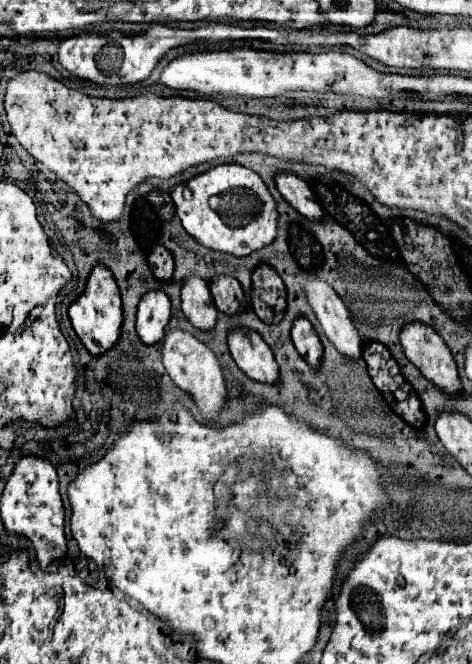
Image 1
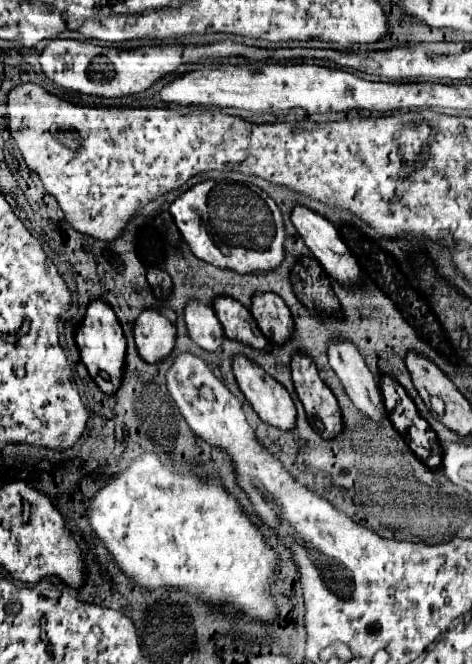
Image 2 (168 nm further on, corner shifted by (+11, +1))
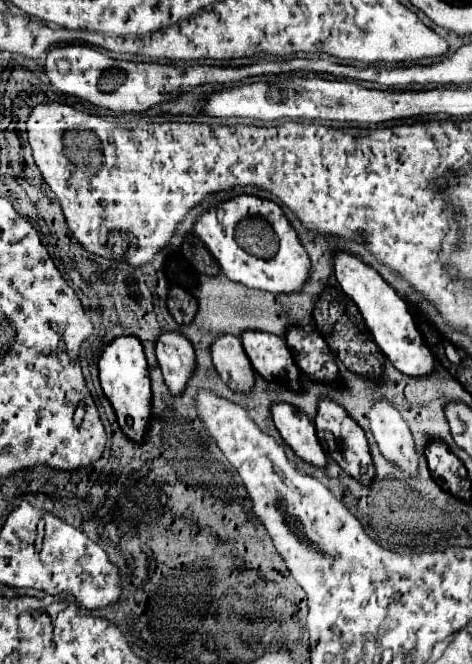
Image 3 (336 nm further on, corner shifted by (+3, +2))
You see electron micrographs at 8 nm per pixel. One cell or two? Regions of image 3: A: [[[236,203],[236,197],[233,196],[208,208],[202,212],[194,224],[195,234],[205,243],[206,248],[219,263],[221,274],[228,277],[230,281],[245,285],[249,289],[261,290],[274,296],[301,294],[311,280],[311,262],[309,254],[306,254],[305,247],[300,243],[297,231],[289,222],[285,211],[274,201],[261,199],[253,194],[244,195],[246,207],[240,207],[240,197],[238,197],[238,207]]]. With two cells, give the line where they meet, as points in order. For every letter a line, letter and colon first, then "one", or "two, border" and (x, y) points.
A: one

